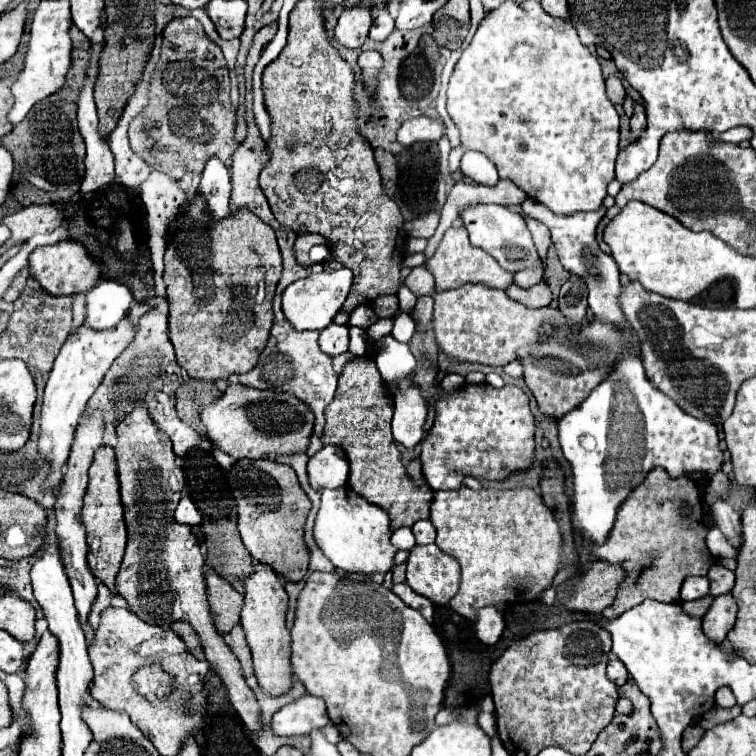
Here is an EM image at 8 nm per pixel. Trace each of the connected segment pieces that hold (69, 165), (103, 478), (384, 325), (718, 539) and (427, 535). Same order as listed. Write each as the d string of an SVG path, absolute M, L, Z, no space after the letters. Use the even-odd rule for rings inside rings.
M71 25L69 29L71 41L73 41L73 51L71 51L71 69L67 73L67 81L59 93L53 93L51 97L39 101L33 105L33 109L27 113L27 117L11 131L5 135L5 147L13 155L15 161L15 175L13 175L13 195L17 201L21 201L25 207L31 203L55 203L55 201L69 201L81 187L83 179L83 159L85 159L85 145L79 129L77 129L77 105L75 97L81 89L83 75L87 69L89 61L89 39L75 27ZM35 157L37 167L31 169L27 161ZM29 175L39 175L53 183L55 191L43 191L37 189Z
M99 447L95 451L93 463L89 467L89 483L87 491L83 495L83 507L81 507L81 523L85 525L87 533L87 563L91 573L107 585L111 593L117 593L115 589L115 577L121 567L121 559L125 553L125 521L123 521L123 505L119 497L119 483L117 483L117 465L115 465L115 453L111 447Z
M394 318L378 319L367 329L368 336L373 340L380 340L382 337L391 333Z
M711 529L707 533L707 547L711 551L711 555L715 559L729 559L729 557L735 557L735 547L727 541L727 537L723 537L721 531L717 529Z
M429 521L415 523L413 525L413 533L415 533L417 543L421 543L421 545L427 545L427 543L433 543L435 541L435 527Z

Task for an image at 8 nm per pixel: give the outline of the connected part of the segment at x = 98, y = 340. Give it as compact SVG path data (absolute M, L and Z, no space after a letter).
M123 319L115 329L107 331L93 331L89 327L79 327L65 345L61 347L55 365L51 369L51 375L47 379L45 391L43 391L43 407L41 407L41 431L37 437L37 449L39 455L49 463L49 473L41 483L41 489L45 493L51 493L53 497L59 495L65 471L67 471L67 457L69 447L73 441L75 427L79 423L81 413L87 409L87 401L101 383L103 375L111 367L111 363L119 357L119 353L131 343L135 325Z

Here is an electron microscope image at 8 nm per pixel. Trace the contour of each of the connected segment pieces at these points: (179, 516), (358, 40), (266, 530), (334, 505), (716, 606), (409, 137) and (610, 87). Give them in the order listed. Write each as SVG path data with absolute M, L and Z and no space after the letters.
M187 495L181 497L181 501L179 501L177 509L175 509L175 521L187 523L187 525L199 525L201 523L201 515L199 515L195 503Z
M345 7L335 27L335 39L345 47L359 47L371 27L371 7Z
M239 459L227 471L227 483L237 501L237 529L251 557L271 565L287 581L301 581L309 565L303 525L311 501L301 489L295 471L289 465L271 459Z
M337 487L321 491L321 507L315 519L313 537L323 555L341 571L347 573L387 573L393 567L393 555L397 549L391 547L389 517L381 507L365 501L353 489Z
M731 593L715 597L711 609L703 617L703 633L715 643L725 641L727 633L735 625L735 615L737 615L737 605Z
M415 117L407 119L399 129L397 129L397 141L403 147L409 147L419 141L439 141L443 135L443 125L431 117Z
M611 75L611 77L607 77L605 85L607 85L607 97L609 97L613 103L623 103L625 89L623 89L623 85L621 85L621 79L615 77L615 75Z

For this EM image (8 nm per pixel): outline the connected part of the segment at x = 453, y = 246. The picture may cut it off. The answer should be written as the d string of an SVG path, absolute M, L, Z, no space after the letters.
M463 227L447 229L443 239L441 239L441 243L437 245L437 251L425 261L423 267L433 273L435 287L437 287L439 293L441 291L449 291L449 289L457 289L457 287L467 285L467 283L483 283L483 285L487 285L491 289L503 289L505 291L513 283L513 275L511 273L503 271L499 267L499 263L491 255L487 255L483 249L473 247L469 243L467 229L463 229Z

